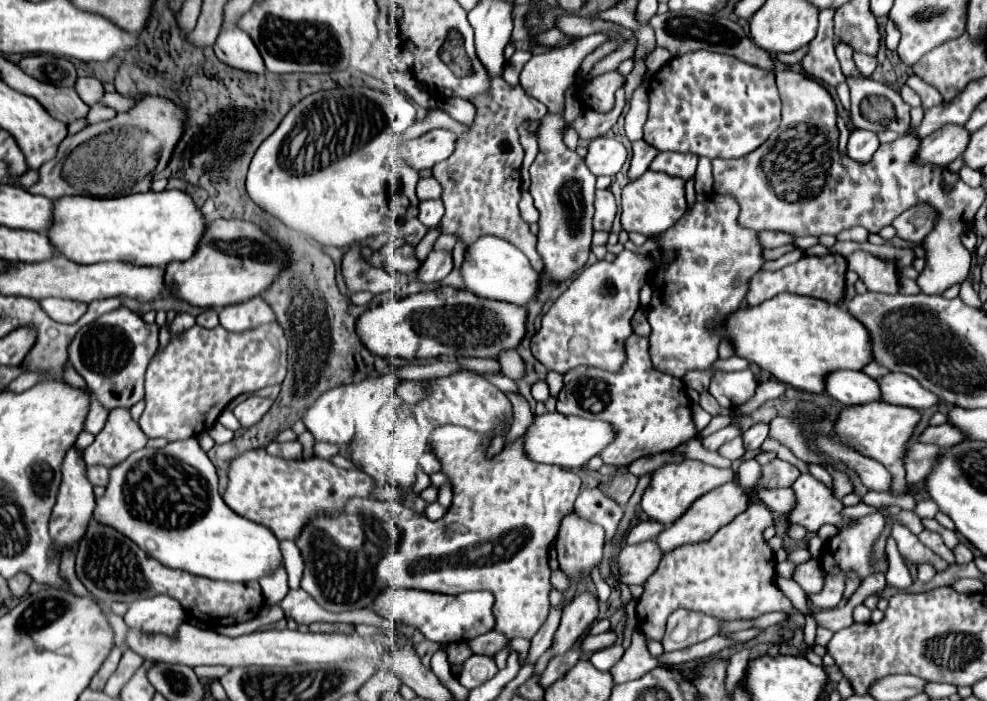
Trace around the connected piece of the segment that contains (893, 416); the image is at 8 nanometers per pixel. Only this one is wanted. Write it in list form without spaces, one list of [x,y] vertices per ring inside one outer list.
[[[879,400],[879,402],[845,408],[837,420],[837,436],[843,440],[843,444],[851,446],[853,450],[861,452],[863,456],[881,462],[893,474],[891,495],[899,495],[905,491],[905,486],[907,486],[905,450],[909,448],[919,422],[921,422],[919,410],[913,410],[907,406],[895,406],[895,404]]]

